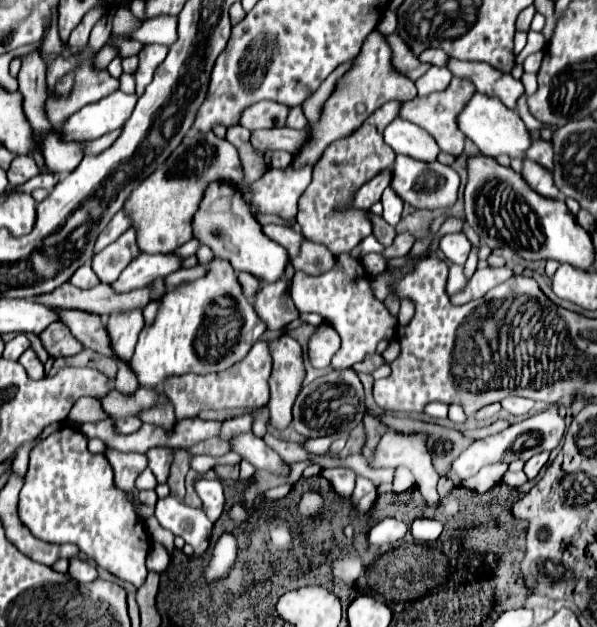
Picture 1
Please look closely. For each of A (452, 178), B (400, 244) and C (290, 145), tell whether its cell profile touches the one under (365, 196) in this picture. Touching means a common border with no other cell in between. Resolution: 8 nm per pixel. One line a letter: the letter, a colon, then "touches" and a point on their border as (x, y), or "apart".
A: touches (391, 177)
B: apart
C: apart

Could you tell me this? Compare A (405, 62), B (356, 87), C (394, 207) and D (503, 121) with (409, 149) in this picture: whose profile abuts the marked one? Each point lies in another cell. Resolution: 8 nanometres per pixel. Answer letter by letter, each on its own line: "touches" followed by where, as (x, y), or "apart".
A: apart
B: apart
C: apart
D: apart

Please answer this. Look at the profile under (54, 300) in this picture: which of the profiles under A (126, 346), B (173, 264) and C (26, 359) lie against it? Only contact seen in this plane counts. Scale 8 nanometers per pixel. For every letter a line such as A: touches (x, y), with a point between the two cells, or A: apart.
A: touches (126, 310)
B: touches (134, 289)
C: apart

